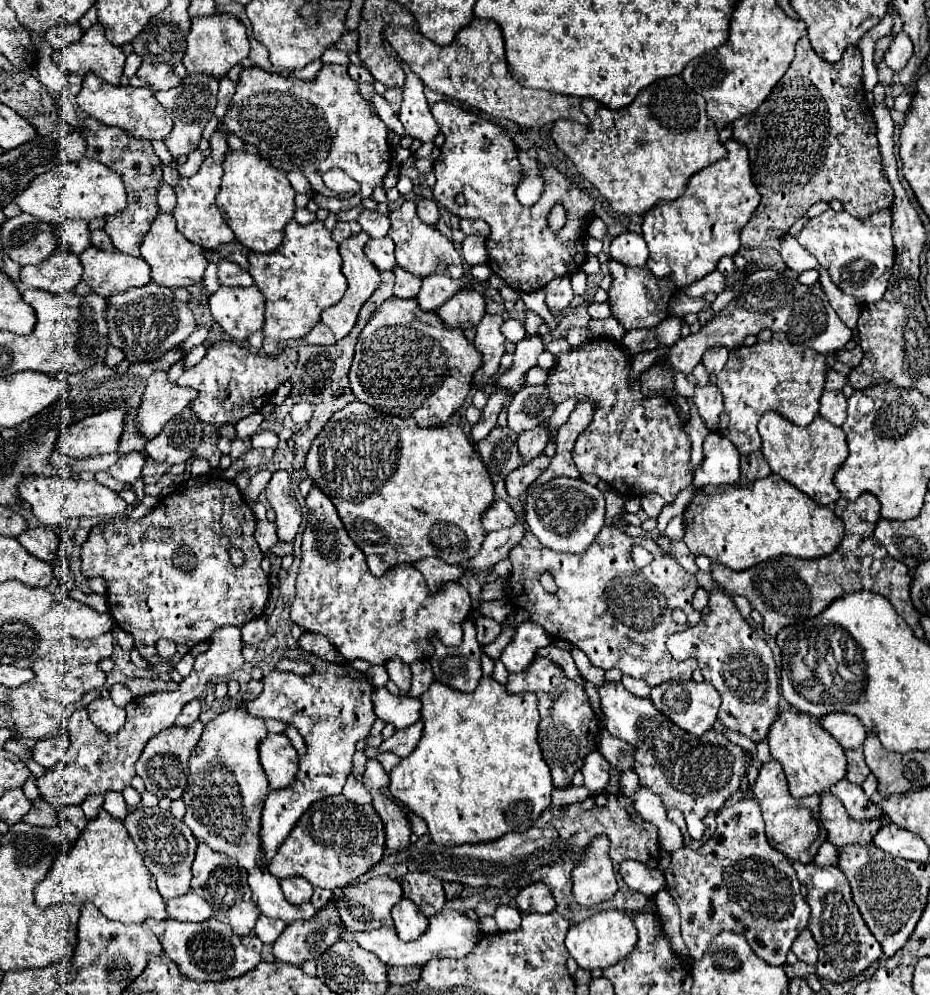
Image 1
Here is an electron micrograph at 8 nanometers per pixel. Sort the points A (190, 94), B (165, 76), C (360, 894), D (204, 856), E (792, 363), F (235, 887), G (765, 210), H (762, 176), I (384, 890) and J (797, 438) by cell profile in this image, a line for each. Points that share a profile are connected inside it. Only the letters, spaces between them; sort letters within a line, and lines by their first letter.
A
B
C I
D F
E
G H
J

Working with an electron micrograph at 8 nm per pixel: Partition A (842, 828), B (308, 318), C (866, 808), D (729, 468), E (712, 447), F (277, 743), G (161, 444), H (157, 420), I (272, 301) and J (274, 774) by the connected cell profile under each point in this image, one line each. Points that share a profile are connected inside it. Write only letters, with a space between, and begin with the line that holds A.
A
B I
C
D E
F J
G
H

